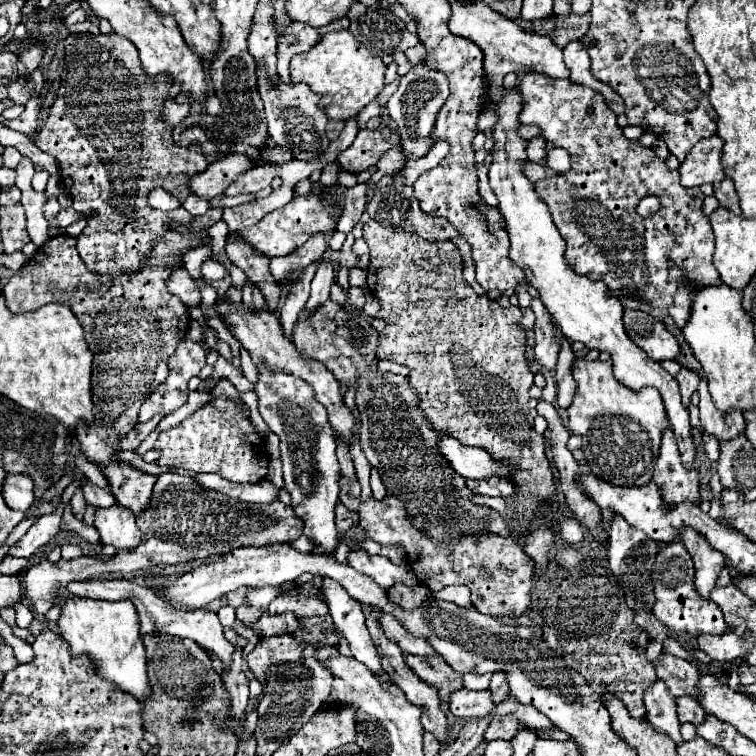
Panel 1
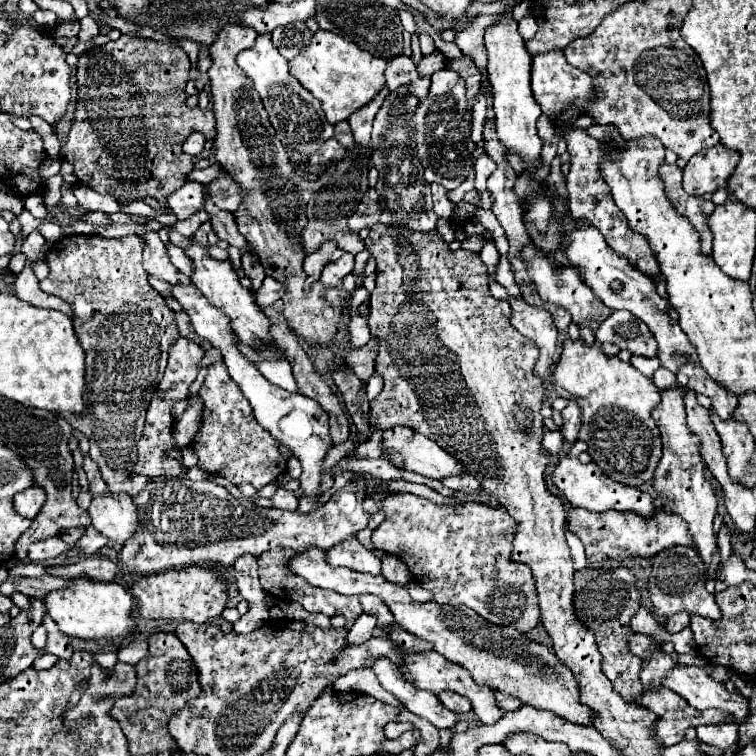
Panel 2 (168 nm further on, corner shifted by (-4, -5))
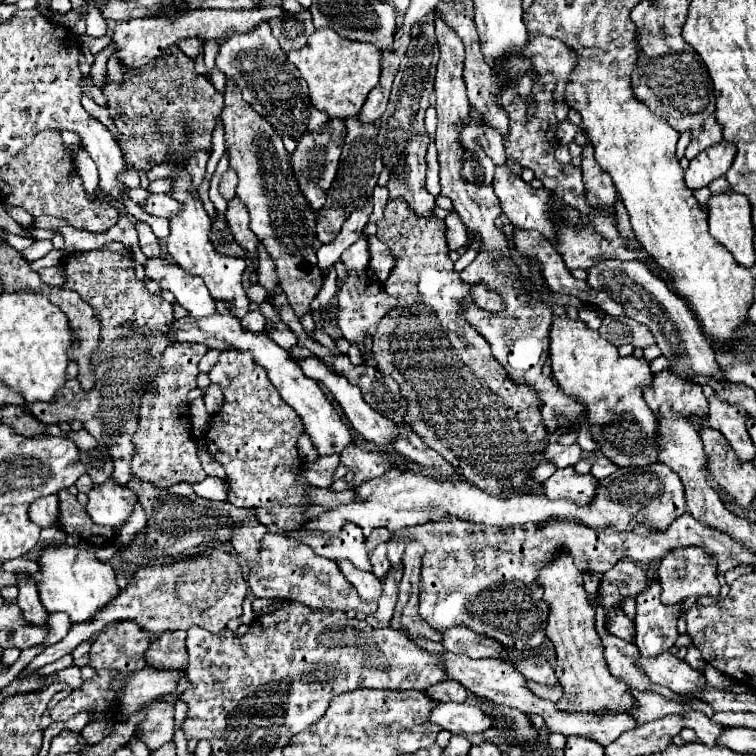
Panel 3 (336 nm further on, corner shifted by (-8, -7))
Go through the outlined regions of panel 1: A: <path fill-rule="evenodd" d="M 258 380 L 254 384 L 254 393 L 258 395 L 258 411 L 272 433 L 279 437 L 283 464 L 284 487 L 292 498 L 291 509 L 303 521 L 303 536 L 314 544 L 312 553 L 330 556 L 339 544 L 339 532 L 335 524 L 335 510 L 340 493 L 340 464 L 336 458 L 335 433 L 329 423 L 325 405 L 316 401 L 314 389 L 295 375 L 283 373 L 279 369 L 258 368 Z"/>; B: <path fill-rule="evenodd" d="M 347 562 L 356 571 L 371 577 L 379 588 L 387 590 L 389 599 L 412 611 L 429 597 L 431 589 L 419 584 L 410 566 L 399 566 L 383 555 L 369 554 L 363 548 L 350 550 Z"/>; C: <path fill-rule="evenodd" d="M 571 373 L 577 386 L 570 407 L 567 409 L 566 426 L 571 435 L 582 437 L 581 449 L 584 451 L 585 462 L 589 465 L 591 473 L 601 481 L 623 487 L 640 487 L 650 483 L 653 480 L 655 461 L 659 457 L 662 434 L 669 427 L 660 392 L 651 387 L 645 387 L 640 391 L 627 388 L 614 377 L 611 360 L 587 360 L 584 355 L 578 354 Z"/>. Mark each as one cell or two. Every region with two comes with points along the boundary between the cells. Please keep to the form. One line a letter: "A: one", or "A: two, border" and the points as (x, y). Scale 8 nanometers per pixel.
A: one
B: two, border (418, 583), (408, 586), (397, 582), (387, 590)
C: one

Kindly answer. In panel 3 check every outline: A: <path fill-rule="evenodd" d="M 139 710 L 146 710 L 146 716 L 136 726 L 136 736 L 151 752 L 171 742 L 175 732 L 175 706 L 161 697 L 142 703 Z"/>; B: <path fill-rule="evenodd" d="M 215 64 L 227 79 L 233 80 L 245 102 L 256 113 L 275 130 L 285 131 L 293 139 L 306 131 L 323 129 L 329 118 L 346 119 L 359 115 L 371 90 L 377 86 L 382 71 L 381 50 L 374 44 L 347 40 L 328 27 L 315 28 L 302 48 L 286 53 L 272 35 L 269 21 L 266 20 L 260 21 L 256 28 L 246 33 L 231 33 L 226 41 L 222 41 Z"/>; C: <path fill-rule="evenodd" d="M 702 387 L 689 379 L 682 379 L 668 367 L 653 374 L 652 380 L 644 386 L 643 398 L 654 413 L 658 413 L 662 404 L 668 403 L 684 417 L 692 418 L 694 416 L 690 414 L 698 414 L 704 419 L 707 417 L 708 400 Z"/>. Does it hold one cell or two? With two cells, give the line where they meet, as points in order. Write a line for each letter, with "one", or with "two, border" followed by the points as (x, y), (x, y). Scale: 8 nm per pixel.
A: one
B: two, border (287, 53), (287, 59), (299, 71), (305, 81), (310, 102), (329, 117)
C: one

